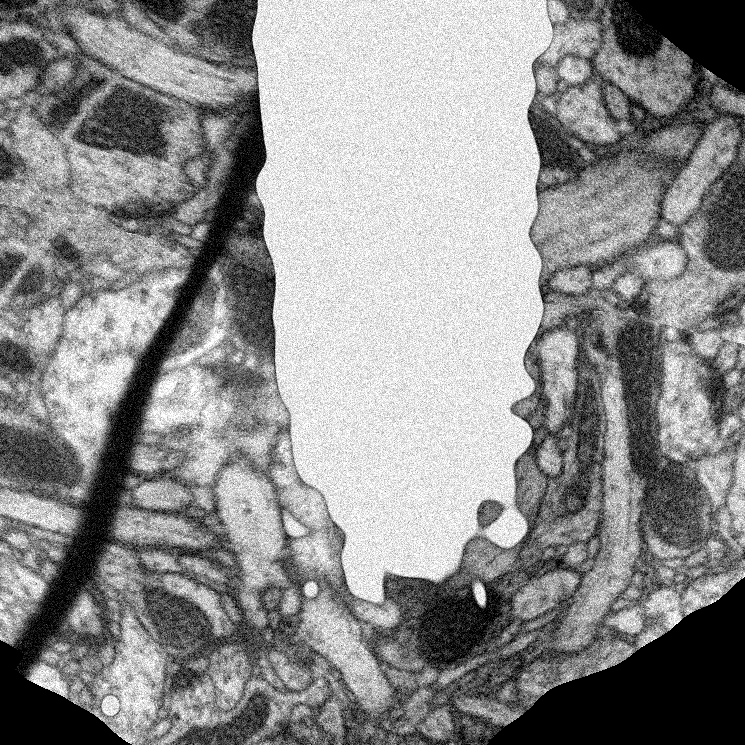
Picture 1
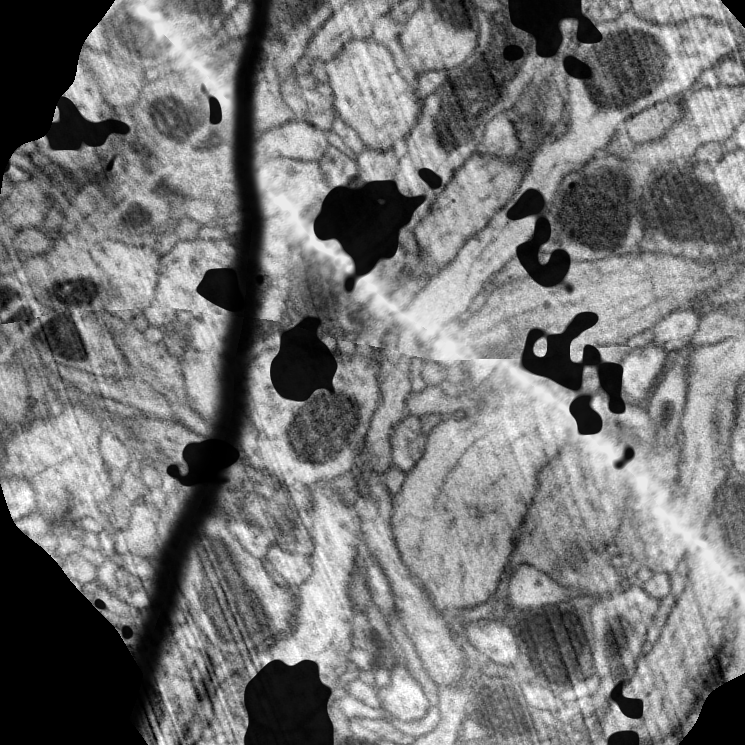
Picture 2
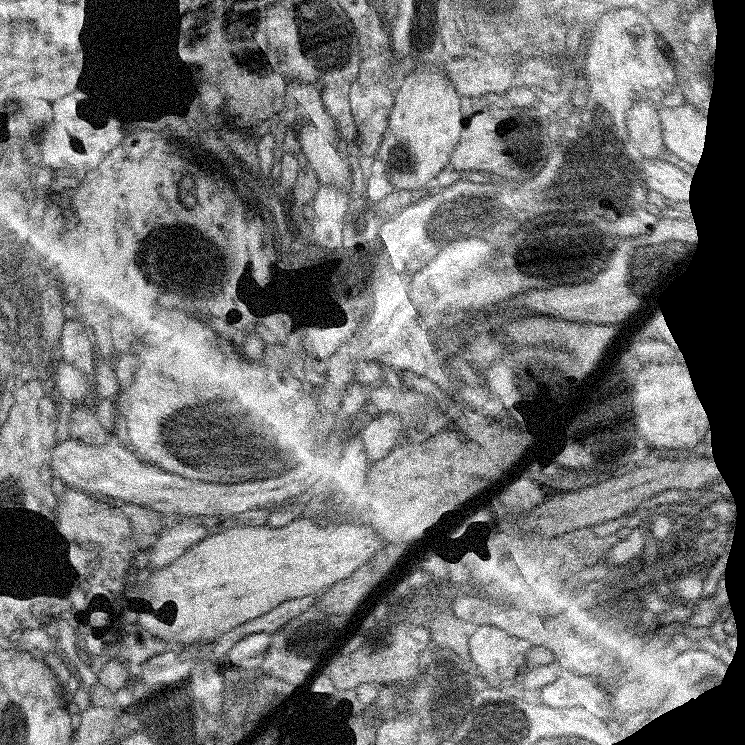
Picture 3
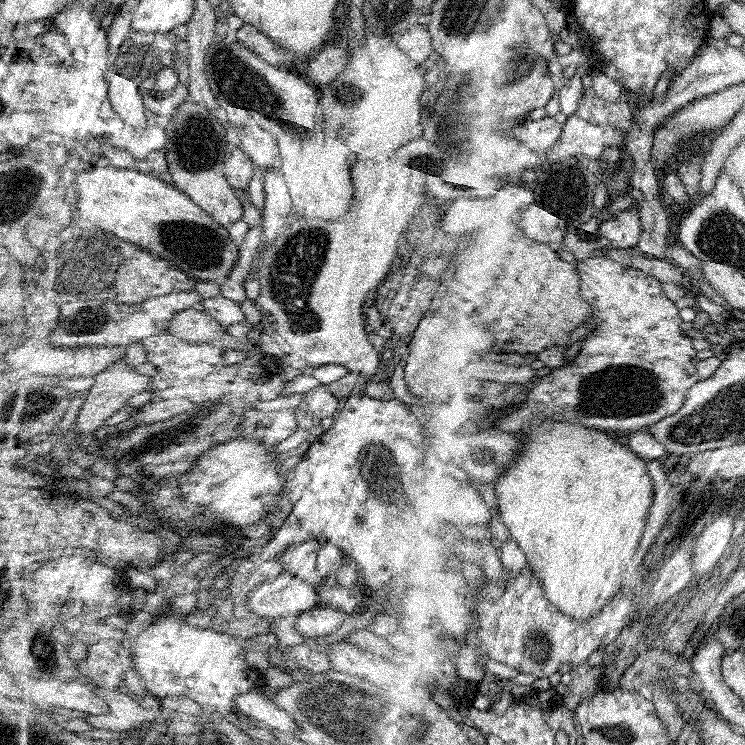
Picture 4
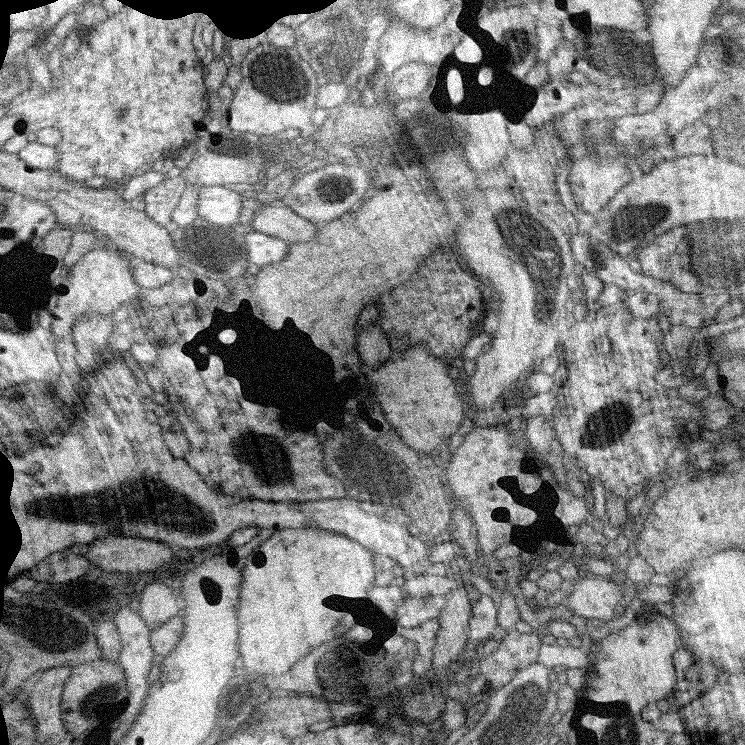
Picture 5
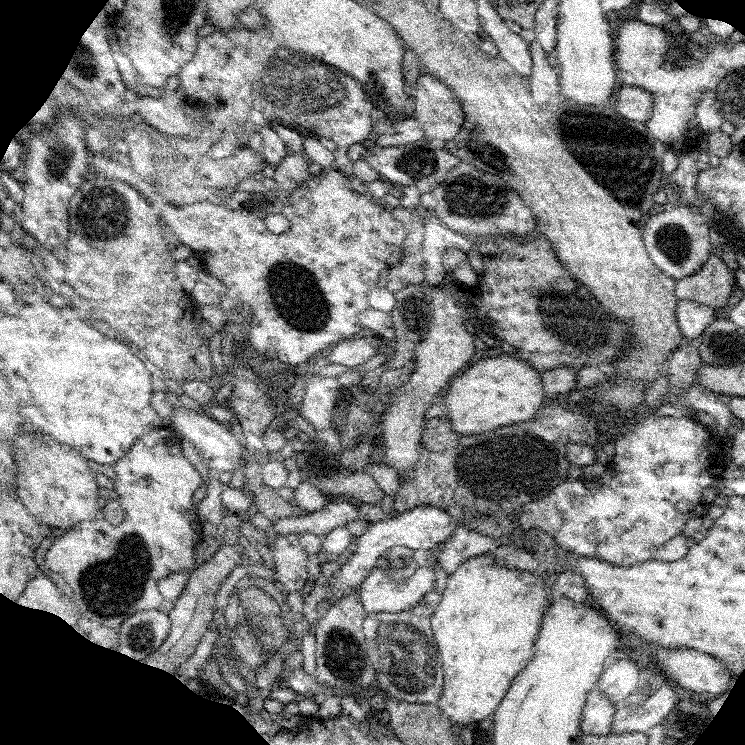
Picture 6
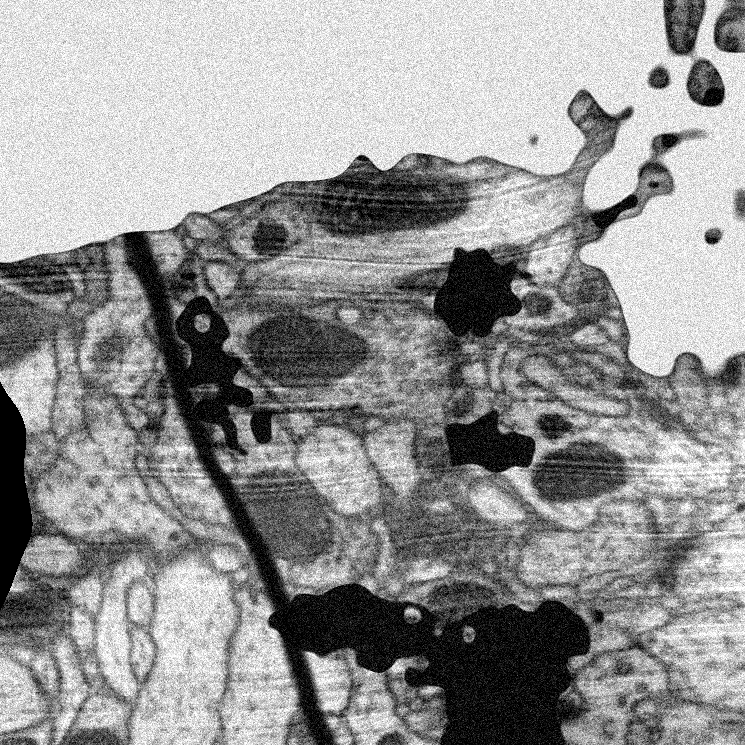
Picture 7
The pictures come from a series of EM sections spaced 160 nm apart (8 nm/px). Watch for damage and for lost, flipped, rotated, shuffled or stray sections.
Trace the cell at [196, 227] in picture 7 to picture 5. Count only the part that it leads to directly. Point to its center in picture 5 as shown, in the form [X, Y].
[272, 221]

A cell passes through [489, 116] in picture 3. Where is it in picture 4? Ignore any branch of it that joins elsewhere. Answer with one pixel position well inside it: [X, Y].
[196, 144]

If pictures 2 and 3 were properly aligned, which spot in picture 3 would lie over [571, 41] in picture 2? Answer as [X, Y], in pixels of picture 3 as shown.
[639, 227]

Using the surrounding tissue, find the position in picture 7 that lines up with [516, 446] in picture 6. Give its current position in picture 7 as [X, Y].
[289, 489]

